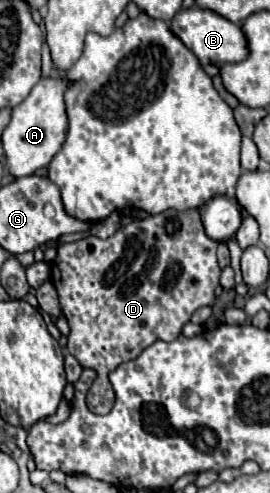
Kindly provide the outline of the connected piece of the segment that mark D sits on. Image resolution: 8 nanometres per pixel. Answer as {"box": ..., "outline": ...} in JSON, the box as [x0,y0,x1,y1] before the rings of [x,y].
{"box":[51,209,219,413],"outline":[[[195,209],[191,211],[165,211],[165,213],[159,213],[159,215],[151,215],[151,217],[145,217],[141,221],[131,221],[129,225],[121,227],[115,235],[107,237],[107,239],[99,239],[99,237],[83,237],[83,239],[77,239],[73,243],[65,243],[57,249],[57,257],[53,259],[53,267],[51,267],[51,275],[53,275],[53,285],[59,293],[59,301],[61,301],[61,309],[63,309],[63,315],[67,317],[67,323],[69,323],[69,343],[67,343],[67,351],[81,363],[81,367],[89,367],[89,369],[95,369],[97,371],[97,379],[95,379],[87,393],[87,405],[93,413],[109,413],[111,407],[115,403],[115,393],[112,385],[107,379],[111,371],[117,369],[117,365],[125,363],[125,361],[131,361],[135,357],[141,355],[143,349],[147,349],[149,345],[153,345],[155,341],[173,341],[181,335],[181,329],[185,323],[189,323],[193,311],[197,311],[199,307],[203,305],[213,305],[215,301],[215,287],[219,285],[219,265],[217,265],[217,241],[213,241],[211,237],[205,235],[205,229],[203,229],[203,223],[201,223],[201,217]]]}

